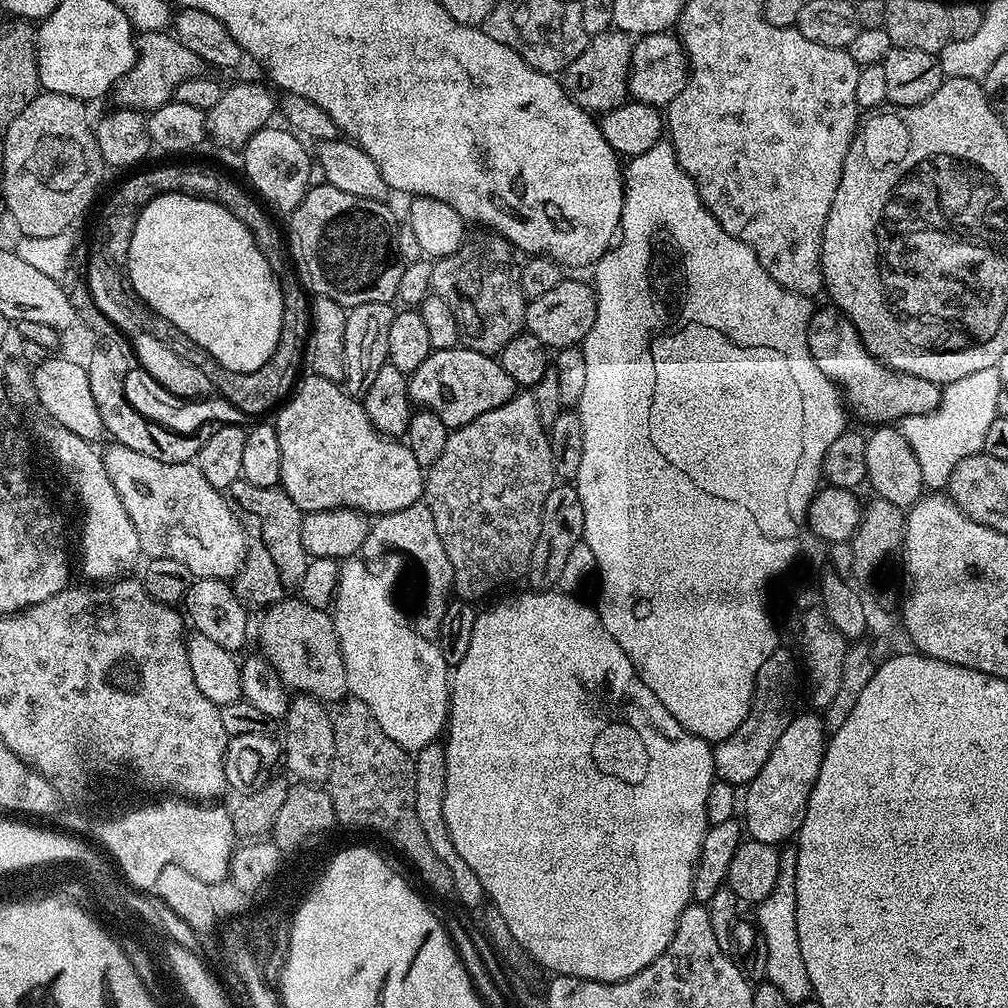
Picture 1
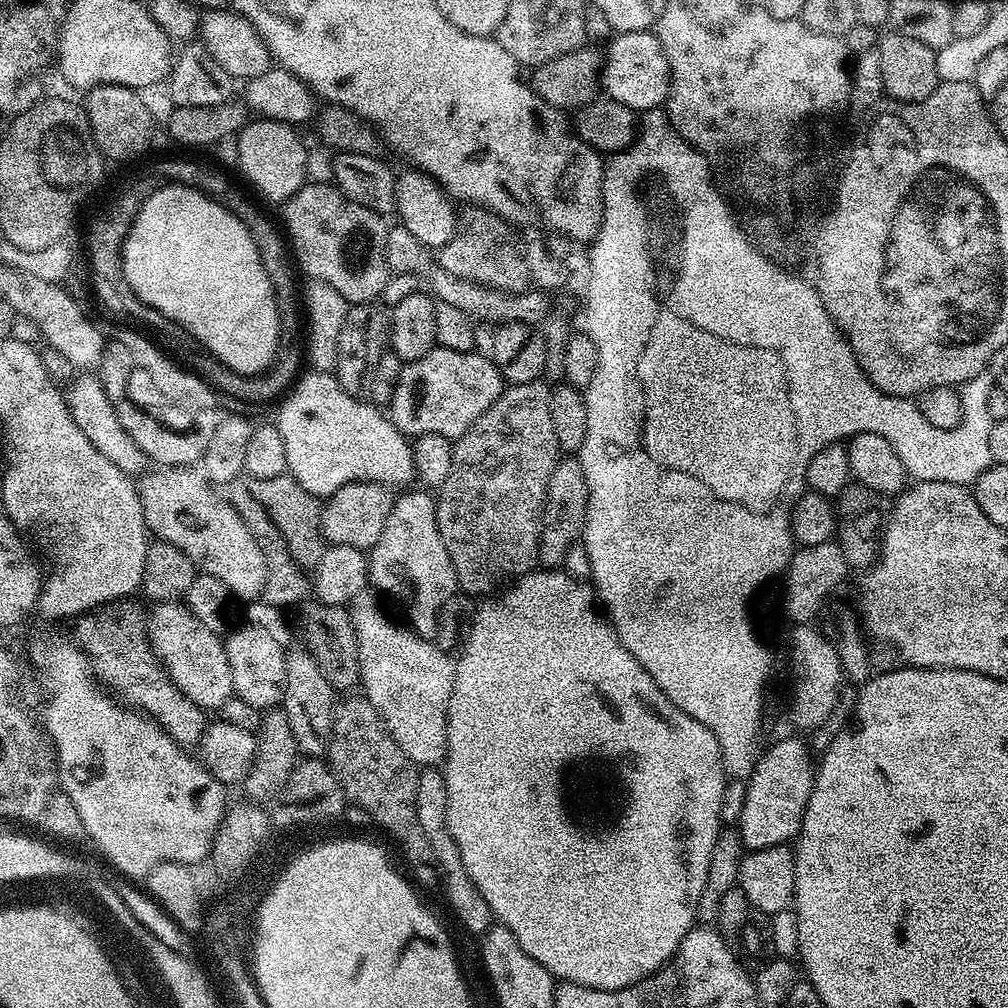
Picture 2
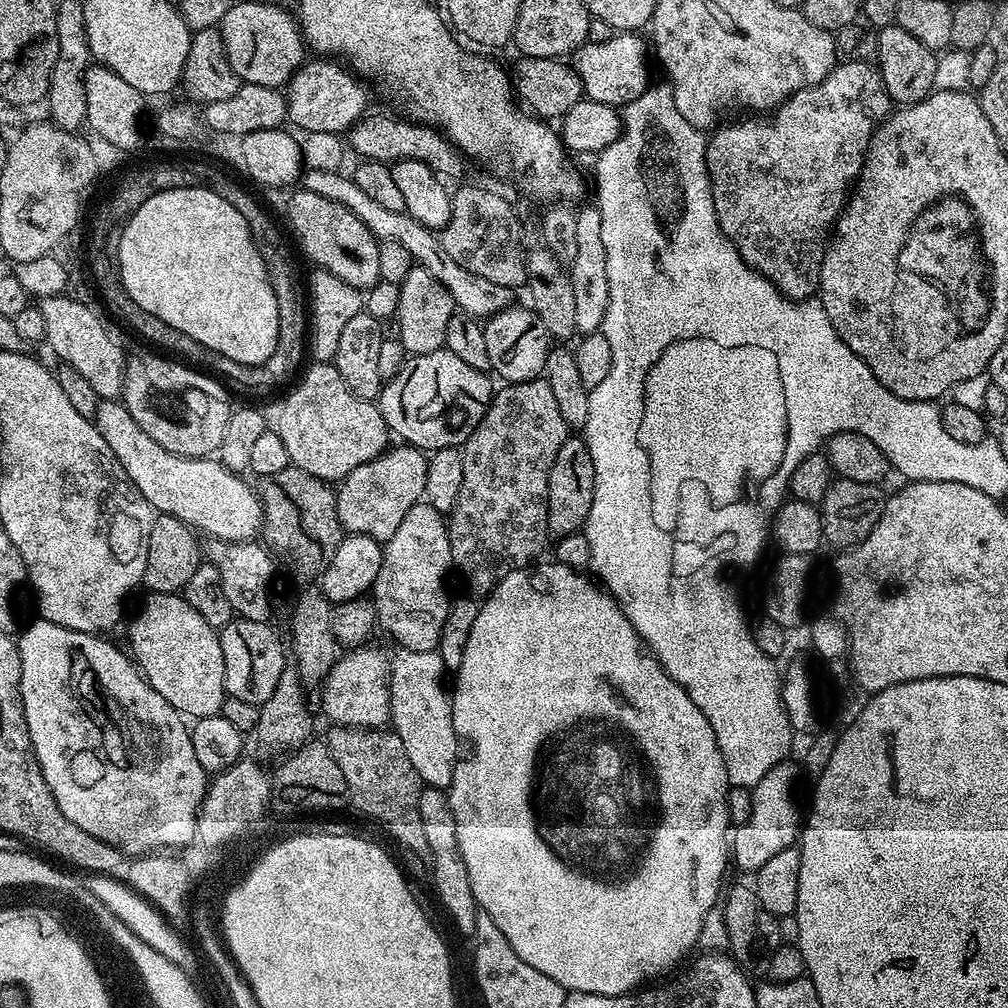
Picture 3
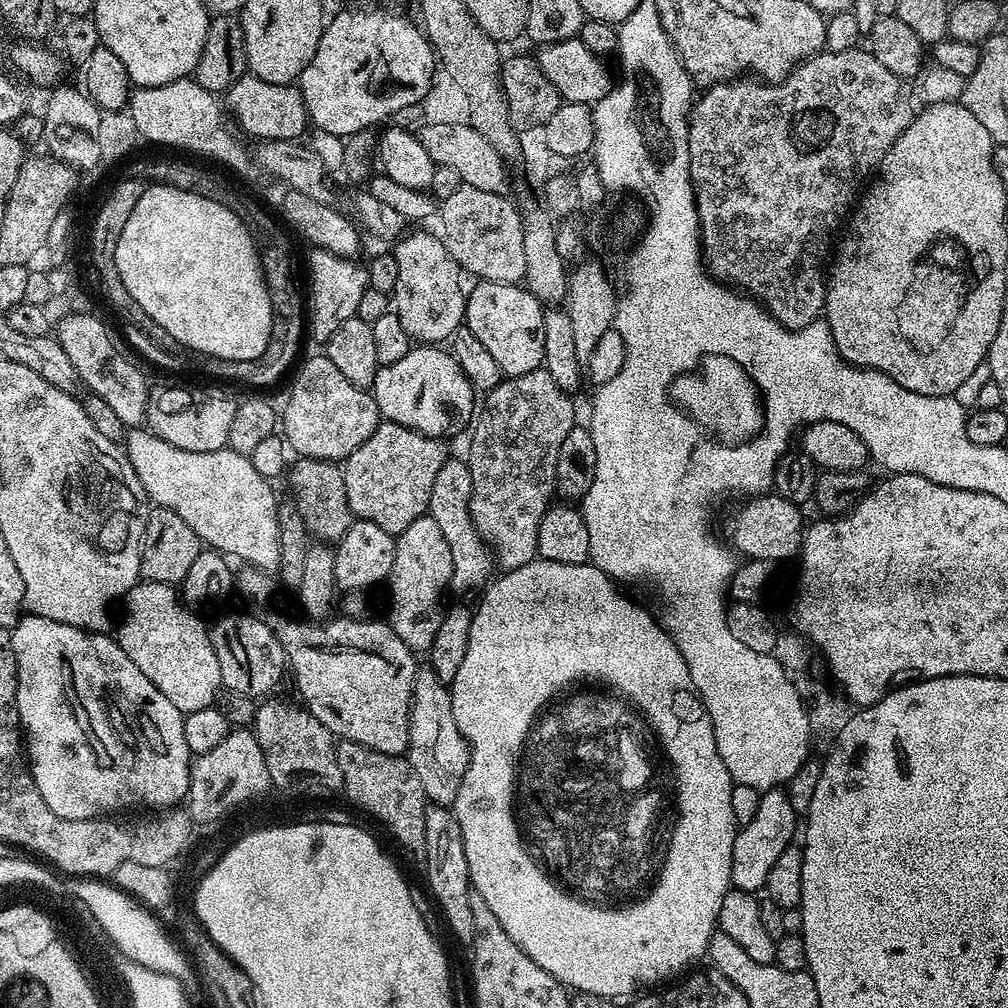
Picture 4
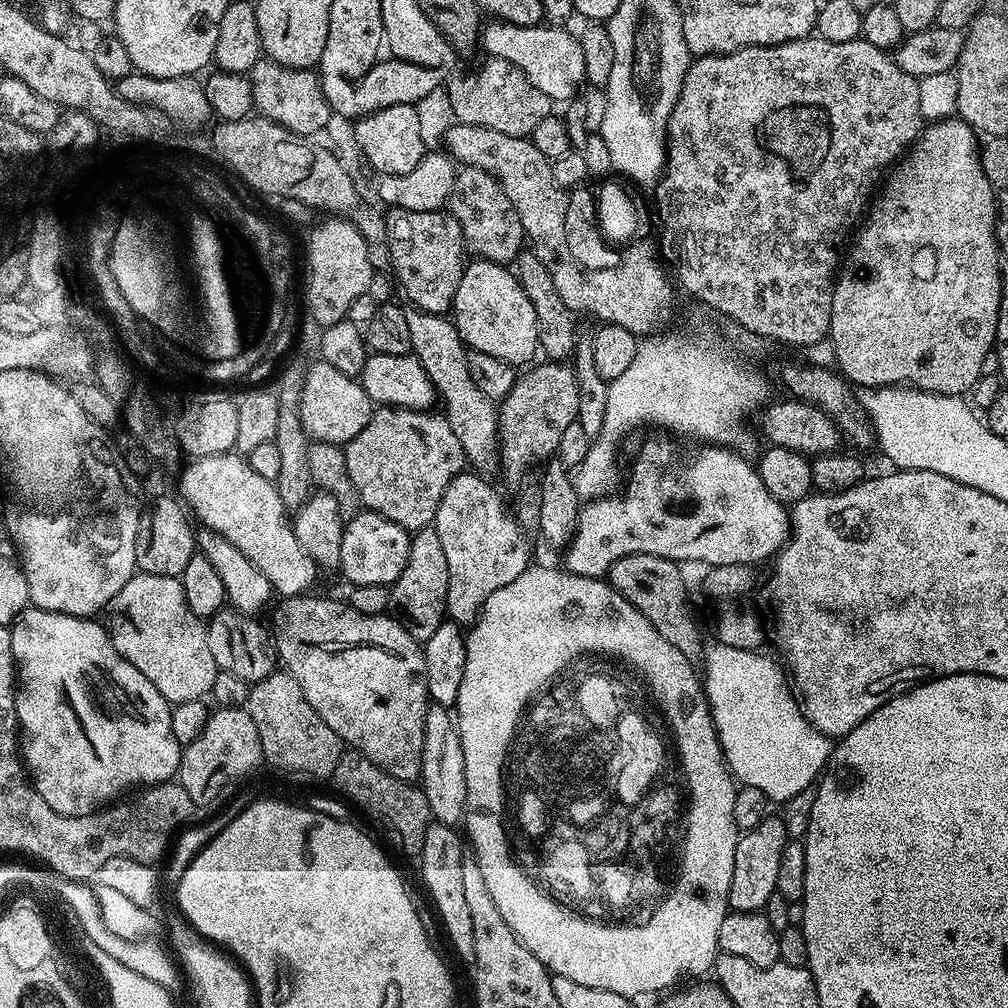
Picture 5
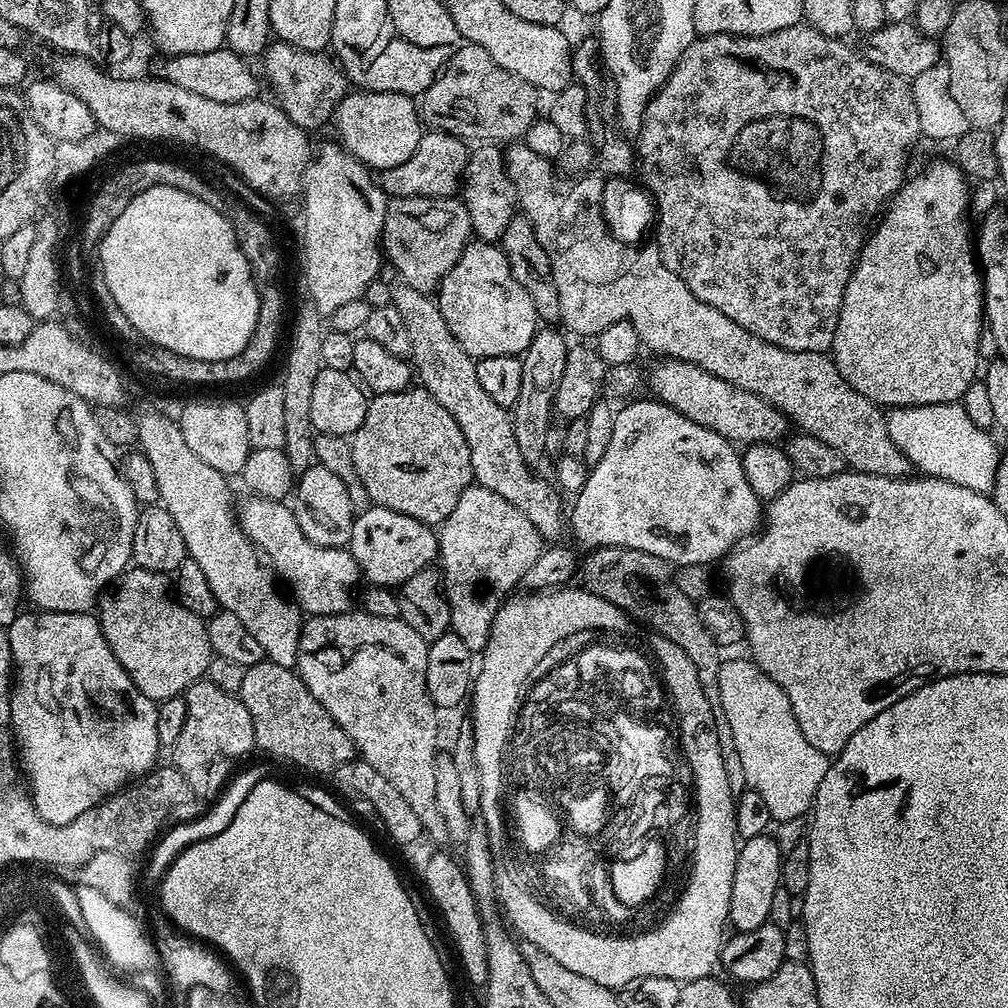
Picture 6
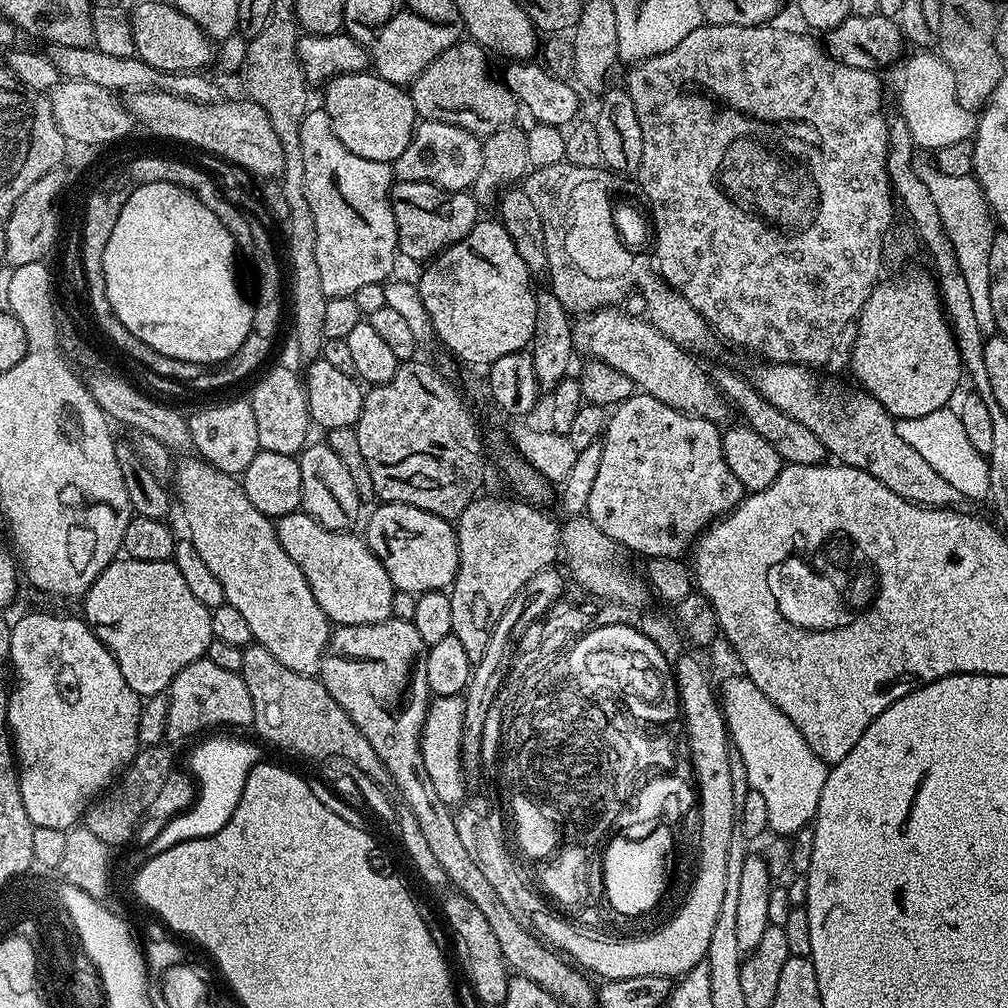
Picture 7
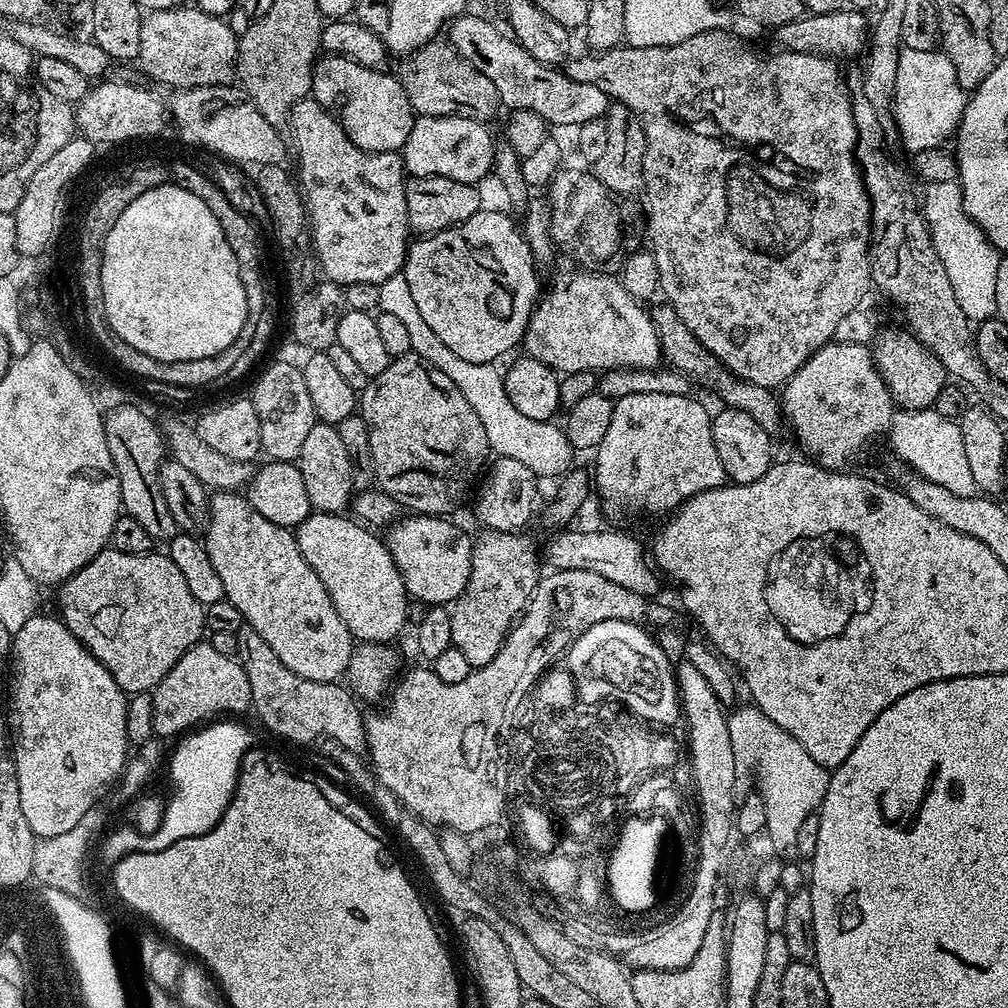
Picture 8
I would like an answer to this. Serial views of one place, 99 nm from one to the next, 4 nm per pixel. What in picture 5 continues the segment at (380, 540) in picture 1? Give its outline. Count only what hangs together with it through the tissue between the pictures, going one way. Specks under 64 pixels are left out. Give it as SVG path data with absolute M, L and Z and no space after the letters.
M435 527L420 529L412 536L410 558L402 574L390 585L390 604L394 609L395 619L400 621L415 640L428 640L434 630L446 618L446 590L448 589L448 571L446 570L446 554L442 551L442 542L438 538Z

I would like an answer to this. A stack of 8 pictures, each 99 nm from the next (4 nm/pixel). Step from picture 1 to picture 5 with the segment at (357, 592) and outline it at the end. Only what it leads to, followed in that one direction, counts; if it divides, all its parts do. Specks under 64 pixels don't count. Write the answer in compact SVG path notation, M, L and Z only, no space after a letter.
M429 707L424 727L422 770L418 781L430 802L432 819L438 824L459 825L464 819L466 806L466 762L462 758L460 734L456 731L449 709Z

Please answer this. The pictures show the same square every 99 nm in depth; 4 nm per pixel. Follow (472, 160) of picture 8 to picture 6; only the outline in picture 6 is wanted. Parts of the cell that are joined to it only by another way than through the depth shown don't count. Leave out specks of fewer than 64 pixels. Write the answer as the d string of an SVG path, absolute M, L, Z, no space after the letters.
M428 130L418 142L418 150L393 168L385 168L379 173L378 183L385 196L391 198L442 198L455 197L461 191L464 171L468 165L469 145L449 132Z

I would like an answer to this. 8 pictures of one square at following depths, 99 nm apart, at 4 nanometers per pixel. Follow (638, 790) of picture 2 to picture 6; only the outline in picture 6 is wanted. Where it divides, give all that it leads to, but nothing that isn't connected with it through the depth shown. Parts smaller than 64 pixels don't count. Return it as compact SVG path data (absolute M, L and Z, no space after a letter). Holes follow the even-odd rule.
M565 586L523 594L524 596L513 595L505 599L496 611L488 645L478 660L478 671L470 693L470 723L474 738L474 758L478 761L478 778L482 781L482 814L488 835L493 838L496 837L496 828L500 828L500 816L496 816L493 802L493 790L498 780L500 745L508 729L508 720L519 709L526 685L533 679L532 671L547 658L548 651L555 644L562 643L567 636L576 636L591 628L601 628L604 632L624 632L630 625L630 617L621 608L614 606L614 602L598 598L598 594L583 586L572 587ZM653 635L651 639L653 652L651 655L660 673L670 708L678 714L678 726L682 726L684 740L682 750L686 754L687 761L692 763L694 770L692 786L696 789L696 797L700 800L700 828L696 831L700 835L700 848L696 848L696 876L692 878L692 888L688 890L684 902L677 909L677 914L672 916L672 920L669 920L664 928L660 928L660 932L652 932L652 936L644 936L644 940L628 940L628 944L624 944L624 940L596 940L596 936L576 932L576 928L568 928L568 924L562 923L562 915L557 920L552 920L552 916L548 916L546 906L532 904L532 900L528 900L528 896L524 896L520 888L512 888L508 880L504 880L503 886L498 889L498 903L503 915L511 931L523 943L538 946L538 950L550 954L550 958L555 958L562 966L574 970L574 974L582 974L582 978L590 978L590 982L598 982L598 986L606 986L613 990L623 990L642 978L697 980L703 976L713 975L714 969L720 963L720 946L726 936L724 928L726 929L728 924L730 886L734 882L734 866L738 851L736 801L734 791L732 792L732 780L728 777L728 764L724 761L724 748L720 745L722 728L718 723L717 709L702 691L698 674L694 671L694 662L690 662L689 656L665 636Z

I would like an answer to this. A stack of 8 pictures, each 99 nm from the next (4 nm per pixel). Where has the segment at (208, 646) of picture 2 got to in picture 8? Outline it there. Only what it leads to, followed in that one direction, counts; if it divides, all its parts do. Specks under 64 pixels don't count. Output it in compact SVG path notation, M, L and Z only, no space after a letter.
M111 546L86 562L82 570L59 585L59 619L88 647L88 651L110 670L114 682L126 693L152 692L157 684L170 674L174 662L186 654L195 644L201 643L206 632L206 608L190 594L186 578L182 578L178 566L163 551L146 554L122 554Z

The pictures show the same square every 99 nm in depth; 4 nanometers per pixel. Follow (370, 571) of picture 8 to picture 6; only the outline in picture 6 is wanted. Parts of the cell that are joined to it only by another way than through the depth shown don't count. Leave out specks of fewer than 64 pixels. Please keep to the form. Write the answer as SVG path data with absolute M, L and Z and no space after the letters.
M254 495L247 499L238 508L240 529L267 557L275 575L292 587L295 603L308 616L337 616L339 612L349 611L353 607L352 591L356 583L361 583L362 577L358 562L354 562L347 547L327 548L310 542L310 538L302 534L302 526L298 526L298 518L287 503L263 500L261 496Z

